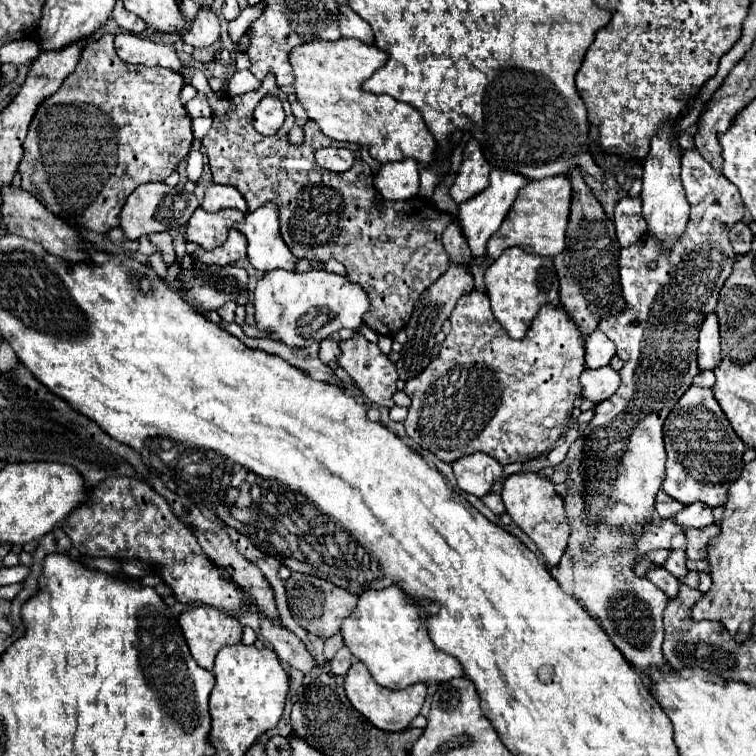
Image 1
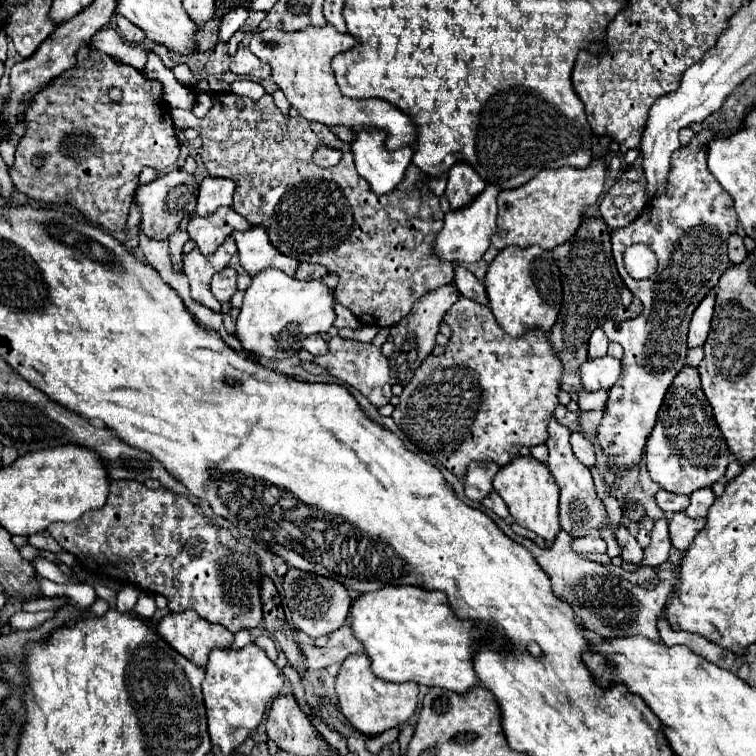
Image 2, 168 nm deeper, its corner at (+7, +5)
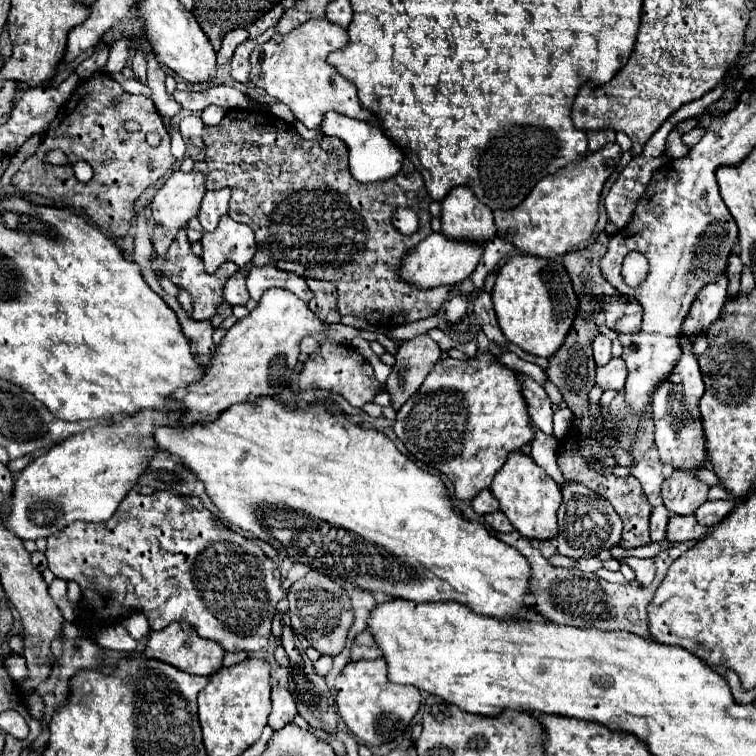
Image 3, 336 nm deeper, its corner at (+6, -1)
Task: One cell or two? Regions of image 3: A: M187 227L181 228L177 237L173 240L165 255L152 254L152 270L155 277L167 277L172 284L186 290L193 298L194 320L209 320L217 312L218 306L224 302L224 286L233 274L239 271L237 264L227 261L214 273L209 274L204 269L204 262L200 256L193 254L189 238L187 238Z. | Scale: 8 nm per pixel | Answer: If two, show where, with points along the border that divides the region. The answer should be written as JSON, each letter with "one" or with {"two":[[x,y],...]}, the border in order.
{"A":"one"}

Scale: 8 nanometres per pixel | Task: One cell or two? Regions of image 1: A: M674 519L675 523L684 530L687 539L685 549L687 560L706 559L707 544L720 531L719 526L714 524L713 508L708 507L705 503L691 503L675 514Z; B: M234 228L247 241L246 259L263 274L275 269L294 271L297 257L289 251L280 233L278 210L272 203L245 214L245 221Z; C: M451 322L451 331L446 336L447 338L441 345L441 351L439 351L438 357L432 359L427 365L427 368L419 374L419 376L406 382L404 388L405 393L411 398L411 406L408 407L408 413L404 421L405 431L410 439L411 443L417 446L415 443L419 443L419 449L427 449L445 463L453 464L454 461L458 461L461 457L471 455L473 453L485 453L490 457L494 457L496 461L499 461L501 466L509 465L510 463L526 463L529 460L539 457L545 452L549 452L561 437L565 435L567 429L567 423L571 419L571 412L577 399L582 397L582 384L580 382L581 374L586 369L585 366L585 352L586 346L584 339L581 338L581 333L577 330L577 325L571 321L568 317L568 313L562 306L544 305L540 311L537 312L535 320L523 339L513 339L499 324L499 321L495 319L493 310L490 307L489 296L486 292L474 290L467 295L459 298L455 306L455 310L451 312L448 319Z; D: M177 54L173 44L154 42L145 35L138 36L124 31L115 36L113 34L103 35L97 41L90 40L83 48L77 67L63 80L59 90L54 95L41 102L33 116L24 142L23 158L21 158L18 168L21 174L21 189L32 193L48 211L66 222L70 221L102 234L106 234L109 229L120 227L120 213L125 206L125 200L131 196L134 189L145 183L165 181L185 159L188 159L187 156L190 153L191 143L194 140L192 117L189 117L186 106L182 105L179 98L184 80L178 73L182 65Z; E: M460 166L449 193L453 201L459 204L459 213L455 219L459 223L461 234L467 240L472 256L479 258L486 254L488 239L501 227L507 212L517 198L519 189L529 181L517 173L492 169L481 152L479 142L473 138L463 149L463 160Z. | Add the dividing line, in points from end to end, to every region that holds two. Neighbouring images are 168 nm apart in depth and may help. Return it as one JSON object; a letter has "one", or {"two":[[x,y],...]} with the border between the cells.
{"A":{"two":[[713,524],[708,524],[702,528],[688,527],[683,529]]},"B":"one","C":"one","D":{"two":[[114,36],[113,47],[116,54],[122,60],[145,66],[163,66],[177,72]]},"E":{"two":[[492,169],[489,172],[488,184],[484,189],[459,204]]}}

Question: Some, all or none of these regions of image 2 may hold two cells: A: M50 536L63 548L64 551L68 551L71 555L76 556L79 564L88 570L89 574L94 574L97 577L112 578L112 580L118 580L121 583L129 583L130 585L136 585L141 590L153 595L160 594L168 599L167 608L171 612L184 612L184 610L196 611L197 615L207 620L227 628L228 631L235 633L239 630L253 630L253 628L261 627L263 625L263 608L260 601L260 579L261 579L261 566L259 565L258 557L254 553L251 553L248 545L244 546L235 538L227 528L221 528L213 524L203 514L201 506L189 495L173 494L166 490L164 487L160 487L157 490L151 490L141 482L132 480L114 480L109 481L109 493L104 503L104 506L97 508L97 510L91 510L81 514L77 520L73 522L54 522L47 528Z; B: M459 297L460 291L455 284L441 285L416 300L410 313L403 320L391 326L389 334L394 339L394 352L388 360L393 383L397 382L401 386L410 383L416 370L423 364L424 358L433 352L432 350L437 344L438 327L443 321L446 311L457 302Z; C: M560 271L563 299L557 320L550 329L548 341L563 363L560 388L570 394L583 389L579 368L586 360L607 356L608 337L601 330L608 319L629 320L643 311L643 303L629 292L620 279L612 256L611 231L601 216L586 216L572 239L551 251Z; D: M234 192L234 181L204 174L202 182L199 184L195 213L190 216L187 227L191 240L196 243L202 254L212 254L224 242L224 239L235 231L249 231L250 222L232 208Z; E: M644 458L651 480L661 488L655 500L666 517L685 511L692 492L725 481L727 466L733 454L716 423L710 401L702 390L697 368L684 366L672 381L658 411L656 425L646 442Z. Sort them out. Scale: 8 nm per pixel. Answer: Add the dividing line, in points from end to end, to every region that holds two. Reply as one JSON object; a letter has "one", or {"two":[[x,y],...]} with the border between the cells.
{"A":"one","B":"one","C":{"two":[[600,327],[588,337],[586,352],[589,358]]},"D":{"two":[[231,207],[223,205],[205,216],[194,214]]},"E":{"two":[[661,489],[675,493],[688,496]]}}

